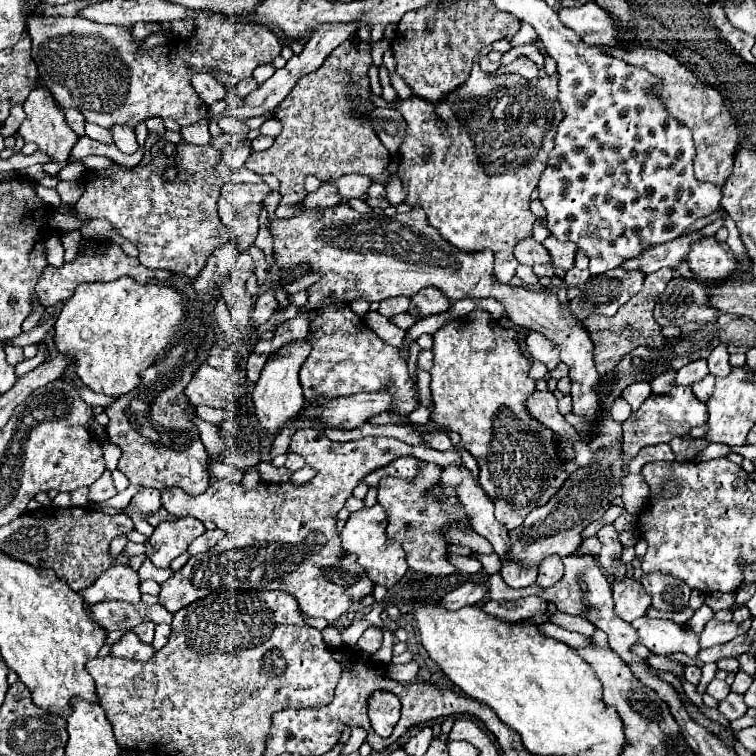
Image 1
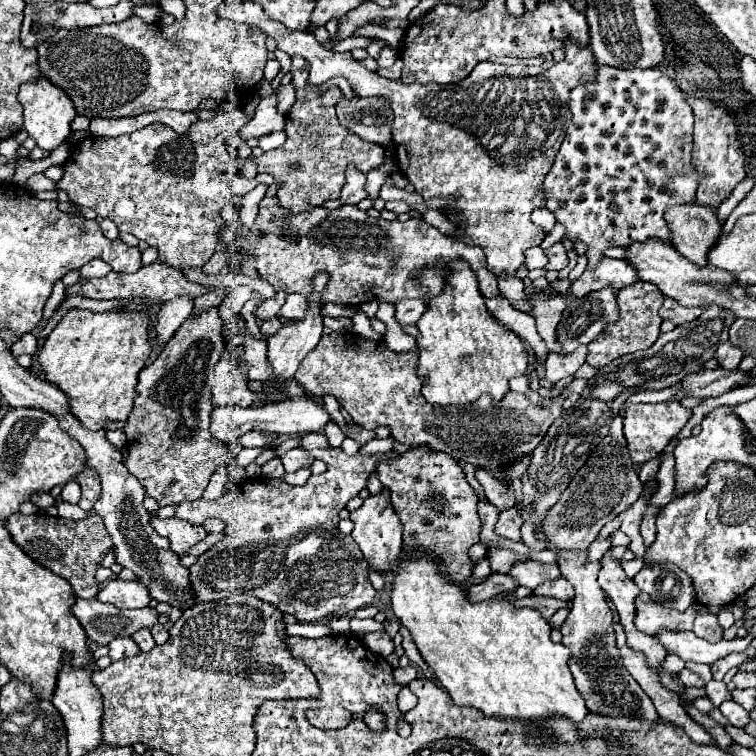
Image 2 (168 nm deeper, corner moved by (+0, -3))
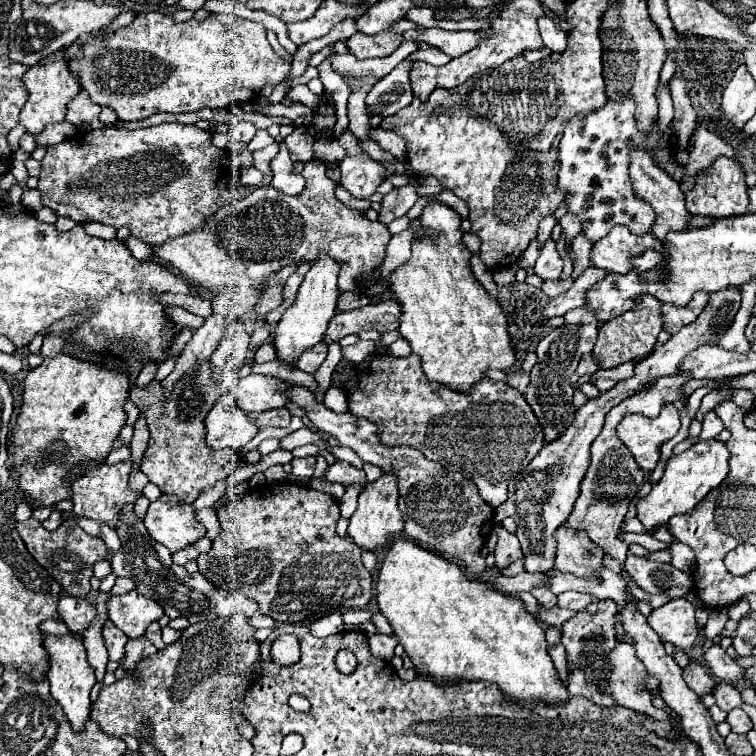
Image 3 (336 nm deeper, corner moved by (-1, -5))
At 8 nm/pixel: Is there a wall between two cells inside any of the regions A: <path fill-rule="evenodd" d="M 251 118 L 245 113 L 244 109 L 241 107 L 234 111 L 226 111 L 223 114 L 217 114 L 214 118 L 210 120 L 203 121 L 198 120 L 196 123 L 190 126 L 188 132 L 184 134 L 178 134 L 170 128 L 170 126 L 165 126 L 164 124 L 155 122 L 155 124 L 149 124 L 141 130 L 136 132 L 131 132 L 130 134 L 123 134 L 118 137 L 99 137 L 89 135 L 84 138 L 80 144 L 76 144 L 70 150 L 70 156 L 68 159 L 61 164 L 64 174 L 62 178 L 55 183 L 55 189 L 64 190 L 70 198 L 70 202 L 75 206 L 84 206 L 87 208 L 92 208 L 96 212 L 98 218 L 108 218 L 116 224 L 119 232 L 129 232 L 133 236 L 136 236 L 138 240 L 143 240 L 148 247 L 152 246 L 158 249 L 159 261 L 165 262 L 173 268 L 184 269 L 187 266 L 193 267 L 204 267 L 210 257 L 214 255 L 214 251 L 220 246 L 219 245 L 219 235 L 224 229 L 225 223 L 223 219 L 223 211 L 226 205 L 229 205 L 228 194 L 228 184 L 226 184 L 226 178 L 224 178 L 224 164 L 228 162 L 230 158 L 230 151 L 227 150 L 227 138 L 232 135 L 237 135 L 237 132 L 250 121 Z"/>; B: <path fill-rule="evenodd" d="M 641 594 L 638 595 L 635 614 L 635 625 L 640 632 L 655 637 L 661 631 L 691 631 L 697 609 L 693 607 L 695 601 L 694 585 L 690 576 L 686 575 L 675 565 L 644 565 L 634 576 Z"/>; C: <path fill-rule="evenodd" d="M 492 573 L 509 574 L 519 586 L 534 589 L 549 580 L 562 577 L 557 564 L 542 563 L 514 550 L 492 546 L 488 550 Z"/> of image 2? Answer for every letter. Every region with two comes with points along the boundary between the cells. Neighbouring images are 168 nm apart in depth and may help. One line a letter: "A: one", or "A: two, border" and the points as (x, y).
A: one
B: two, border (641, 593), (645, 592), (655, 601), (678, 610), (692, 605)
C: two, border (531, 559), (515, 563), (509, 569), (509, 573)

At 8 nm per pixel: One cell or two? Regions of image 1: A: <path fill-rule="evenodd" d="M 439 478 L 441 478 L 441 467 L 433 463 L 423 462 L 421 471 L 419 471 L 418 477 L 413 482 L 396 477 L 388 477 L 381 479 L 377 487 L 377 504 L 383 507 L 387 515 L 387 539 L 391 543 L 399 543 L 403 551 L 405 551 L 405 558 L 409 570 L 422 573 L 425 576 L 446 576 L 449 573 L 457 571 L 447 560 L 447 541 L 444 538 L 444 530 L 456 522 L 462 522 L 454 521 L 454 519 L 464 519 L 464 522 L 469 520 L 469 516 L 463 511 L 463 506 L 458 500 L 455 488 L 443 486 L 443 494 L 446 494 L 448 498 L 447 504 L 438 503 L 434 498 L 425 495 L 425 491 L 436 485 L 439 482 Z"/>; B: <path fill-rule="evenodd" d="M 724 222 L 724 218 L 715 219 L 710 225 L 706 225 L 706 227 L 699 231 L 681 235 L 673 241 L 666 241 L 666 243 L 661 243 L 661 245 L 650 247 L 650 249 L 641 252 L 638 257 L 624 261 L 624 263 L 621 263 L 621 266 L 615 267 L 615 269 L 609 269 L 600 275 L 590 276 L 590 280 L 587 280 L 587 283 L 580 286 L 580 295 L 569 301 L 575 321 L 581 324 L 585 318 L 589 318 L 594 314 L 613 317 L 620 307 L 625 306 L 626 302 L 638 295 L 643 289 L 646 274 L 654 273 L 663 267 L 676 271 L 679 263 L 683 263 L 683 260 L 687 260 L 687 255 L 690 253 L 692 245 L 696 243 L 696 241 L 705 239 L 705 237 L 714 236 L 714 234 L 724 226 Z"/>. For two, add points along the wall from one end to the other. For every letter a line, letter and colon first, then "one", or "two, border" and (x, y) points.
A: one
B: two, border (621, 266), (627, 269), (638, 269), (645, 274)

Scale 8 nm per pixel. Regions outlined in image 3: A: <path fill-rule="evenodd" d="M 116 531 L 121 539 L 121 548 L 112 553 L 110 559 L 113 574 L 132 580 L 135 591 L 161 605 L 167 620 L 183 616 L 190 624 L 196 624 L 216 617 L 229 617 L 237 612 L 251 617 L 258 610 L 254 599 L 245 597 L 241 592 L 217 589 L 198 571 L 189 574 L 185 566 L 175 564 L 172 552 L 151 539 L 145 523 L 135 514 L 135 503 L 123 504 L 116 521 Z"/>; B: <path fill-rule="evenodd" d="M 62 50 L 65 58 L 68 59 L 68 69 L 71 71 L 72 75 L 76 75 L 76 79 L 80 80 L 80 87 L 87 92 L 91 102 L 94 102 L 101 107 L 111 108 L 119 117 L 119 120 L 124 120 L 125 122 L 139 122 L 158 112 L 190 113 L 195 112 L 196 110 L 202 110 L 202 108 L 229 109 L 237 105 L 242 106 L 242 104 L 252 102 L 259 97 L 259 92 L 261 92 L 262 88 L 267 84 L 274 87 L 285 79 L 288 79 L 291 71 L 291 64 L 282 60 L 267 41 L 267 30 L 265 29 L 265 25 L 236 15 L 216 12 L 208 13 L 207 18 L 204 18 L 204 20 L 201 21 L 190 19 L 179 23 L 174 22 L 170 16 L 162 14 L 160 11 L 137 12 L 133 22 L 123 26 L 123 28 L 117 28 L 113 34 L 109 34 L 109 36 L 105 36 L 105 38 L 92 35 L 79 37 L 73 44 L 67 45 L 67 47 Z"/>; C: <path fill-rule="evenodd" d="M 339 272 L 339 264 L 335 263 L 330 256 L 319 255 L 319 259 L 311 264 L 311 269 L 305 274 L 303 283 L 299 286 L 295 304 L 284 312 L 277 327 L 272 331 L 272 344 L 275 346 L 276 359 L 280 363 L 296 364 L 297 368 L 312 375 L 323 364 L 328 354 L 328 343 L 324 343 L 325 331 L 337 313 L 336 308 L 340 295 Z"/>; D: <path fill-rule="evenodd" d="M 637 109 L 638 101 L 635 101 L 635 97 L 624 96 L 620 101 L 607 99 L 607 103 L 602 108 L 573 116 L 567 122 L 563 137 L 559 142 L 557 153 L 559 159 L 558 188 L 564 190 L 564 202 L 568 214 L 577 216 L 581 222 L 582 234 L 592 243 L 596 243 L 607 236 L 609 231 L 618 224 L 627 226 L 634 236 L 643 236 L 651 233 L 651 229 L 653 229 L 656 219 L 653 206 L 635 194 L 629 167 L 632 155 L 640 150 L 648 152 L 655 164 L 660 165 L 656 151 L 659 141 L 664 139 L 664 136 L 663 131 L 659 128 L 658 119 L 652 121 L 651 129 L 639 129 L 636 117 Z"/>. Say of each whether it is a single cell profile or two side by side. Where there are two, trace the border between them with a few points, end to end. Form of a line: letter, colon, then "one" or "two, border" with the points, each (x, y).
A: one
B: one
C: two, border (323, 341), (321, 340), (305, 349), (298, 357), (297, 363)
D: one

